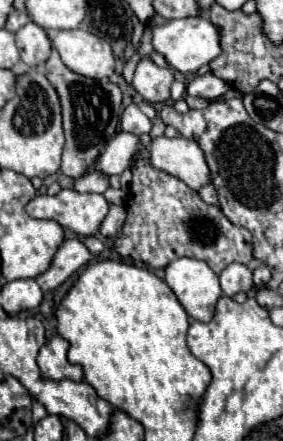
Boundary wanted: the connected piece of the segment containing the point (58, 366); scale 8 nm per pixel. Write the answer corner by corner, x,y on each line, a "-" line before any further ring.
51,336
47,342
41,346
37,354
37,366
41,370
41,378
45,380
81,380
83,378
83,368
73,366
67,362
67,348
69,342
63,340
61,336

